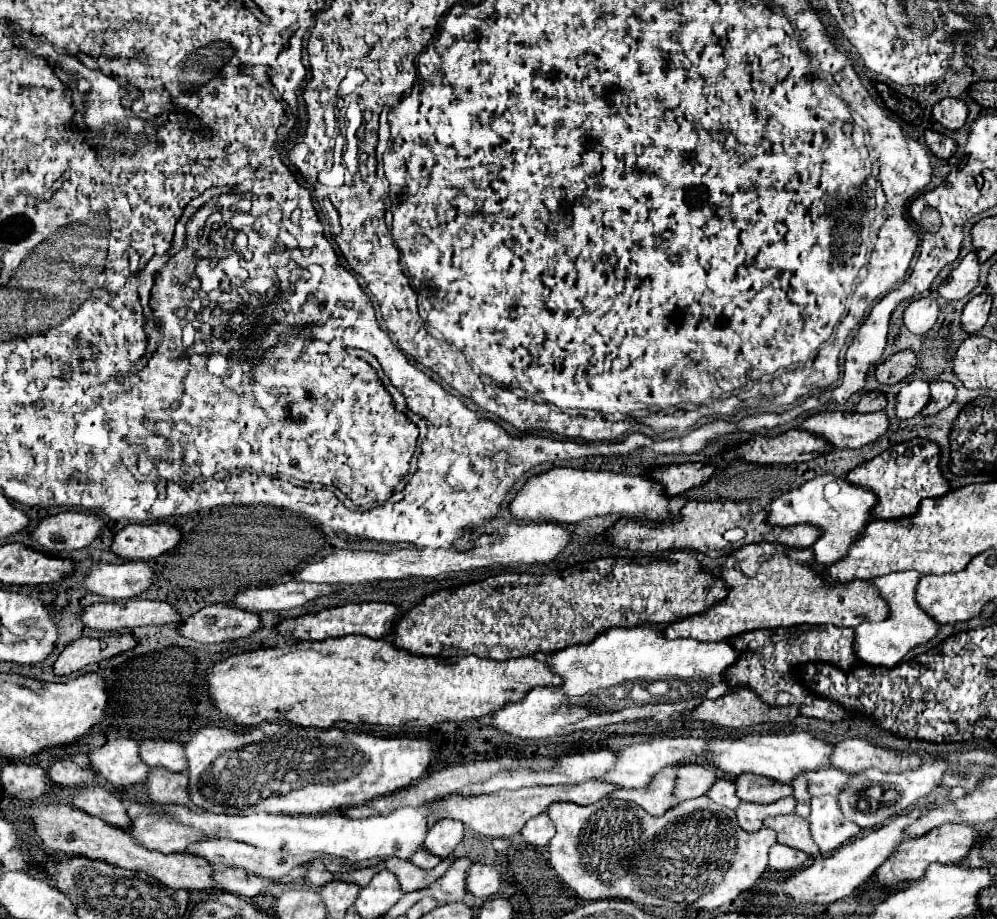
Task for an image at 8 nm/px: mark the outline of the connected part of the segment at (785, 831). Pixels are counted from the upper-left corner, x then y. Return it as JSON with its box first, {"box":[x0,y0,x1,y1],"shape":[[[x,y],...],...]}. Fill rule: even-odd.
{"box":[765,814,819,856],"shape":[[[795,814],[791,816],[771,816],[765,820],[765,826],[773,828],[777,832],[777,842],[787,844],[791,848],[803,850],[811,856],[819,856],[819,848],[811,838],[809,822],[805,818],[799,818]]]}

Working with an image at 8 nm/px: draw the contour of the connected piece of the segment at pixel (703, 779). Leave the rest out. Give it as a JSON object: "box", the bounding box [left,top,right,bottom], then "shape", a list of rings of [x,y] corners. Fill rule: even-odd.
{"box":[675,764,717,800],"shape":[[[683,764],[677,768],[677,786],[675,786],[675,796],[679,800],[691,800],[703,796],[715,782],[717,782],[717,772],[709,764]]]}

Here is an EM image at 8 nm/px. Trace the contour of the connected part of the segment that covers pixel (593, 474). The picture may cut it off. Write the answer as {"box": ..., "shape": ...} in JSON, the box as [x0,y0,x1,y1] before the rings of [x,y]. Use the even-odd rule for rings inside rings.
{"box":[509,468,667,524],"shape":[[[551,468],[549,472],[531,476],[517,496],[509,504],[511,516],[517,520],[551,520],[551,522],[565,522],[577,524],[587,518],[605,516],[605,514],[651,514],[653,510],[661,508],[661,518],[667,512],[667,496],[663,490],[649,482],[643,476],[631,474],[617,474],[605,470],[579,470],[579,468]]]}

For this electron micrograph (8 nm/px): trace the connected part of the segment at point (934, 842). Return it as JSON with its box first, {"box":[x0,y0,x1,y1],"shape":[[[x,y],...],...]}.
{"box":[875,824,981,886],"shape":[[[945,824],[945,826],[933,828],[931,832],[919,838],[905,840],[905,844],[901,844],[901,848],[897,848],[897,852],[875,872],[875,878],[881,886],[893,886],[903,880],[919,880],[921,876],[925,876],[925,870],[933,862],[951,864],[951,862],[965,860],[969,852],[979,844],[979,840],[981,840],[981,832],[969,824]]]}

